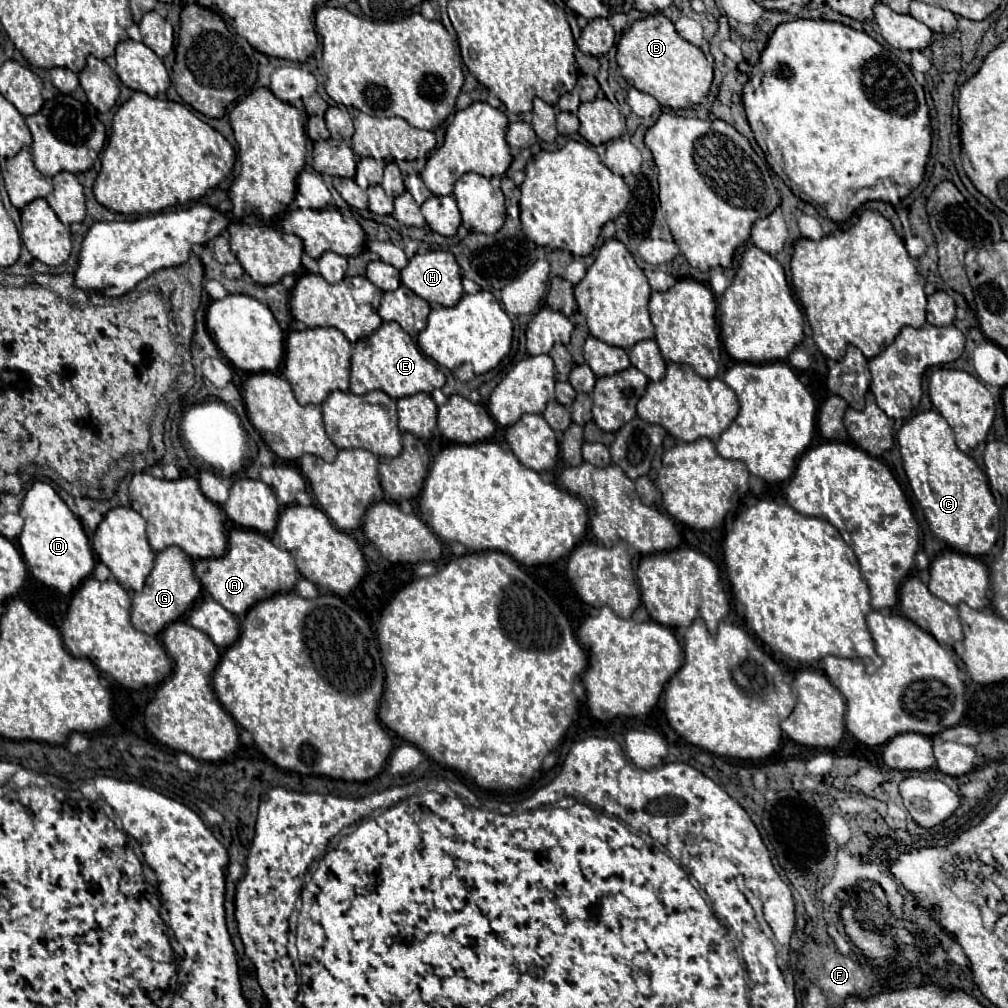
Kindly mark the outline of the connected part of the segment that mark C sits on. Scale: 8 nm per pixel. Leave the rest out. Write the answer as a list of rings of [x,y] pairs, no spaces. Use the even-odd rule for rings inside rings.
[[[938,411],[918,413],[916,417],[908,419],[902,425],[902,429],[898,431],[896,437],[898,437],[902,463],[904,463],[904,471],[910,481],[910,487],[912,487],[920,507],[924,509],[924,515],[928,519],[932,533],[938,539],[942,539],[944,543],[948,543],[952,549],[956,549],[964,555],[972,555],[972,557],[986,555],[998,539],[999,508],[994,503],[994,495],[988,487],[988,479],[982,473],[982,469],[966,453],[962,453],[956,447],[954,433],[952,433],[950,425],[946,423],[946,419]]]

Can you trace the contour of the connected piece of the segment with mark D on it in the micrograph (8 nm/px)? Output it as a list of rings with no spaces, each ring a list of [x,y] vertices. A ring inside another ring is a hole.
[[[36,481],[26,493],[20,505],[20,517],[24,519],[24,527],[18,543],[26,565],[30,567],[30,573],[62,595],[76,591],[80,583],[94,571],[94,551],[80,519],[74,517],[74,513],[58,497],[58,493],[42,481]]]

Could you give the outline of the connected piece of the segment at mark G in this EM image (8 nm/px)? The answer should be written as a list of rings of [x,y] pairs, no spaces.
[[[168,547],[156,555],[154,569],[146,579],[146,585],[142,591],[134,593],[132,597],[132,611],[130,619],[134,629],[144,631],[148,635],[158,635],[164,631],[166,625],[180,621],[186,611],[192,607],[196,597],[200,595],[200,581],[194,575],[192,559],[180,549],[180,547]]]

